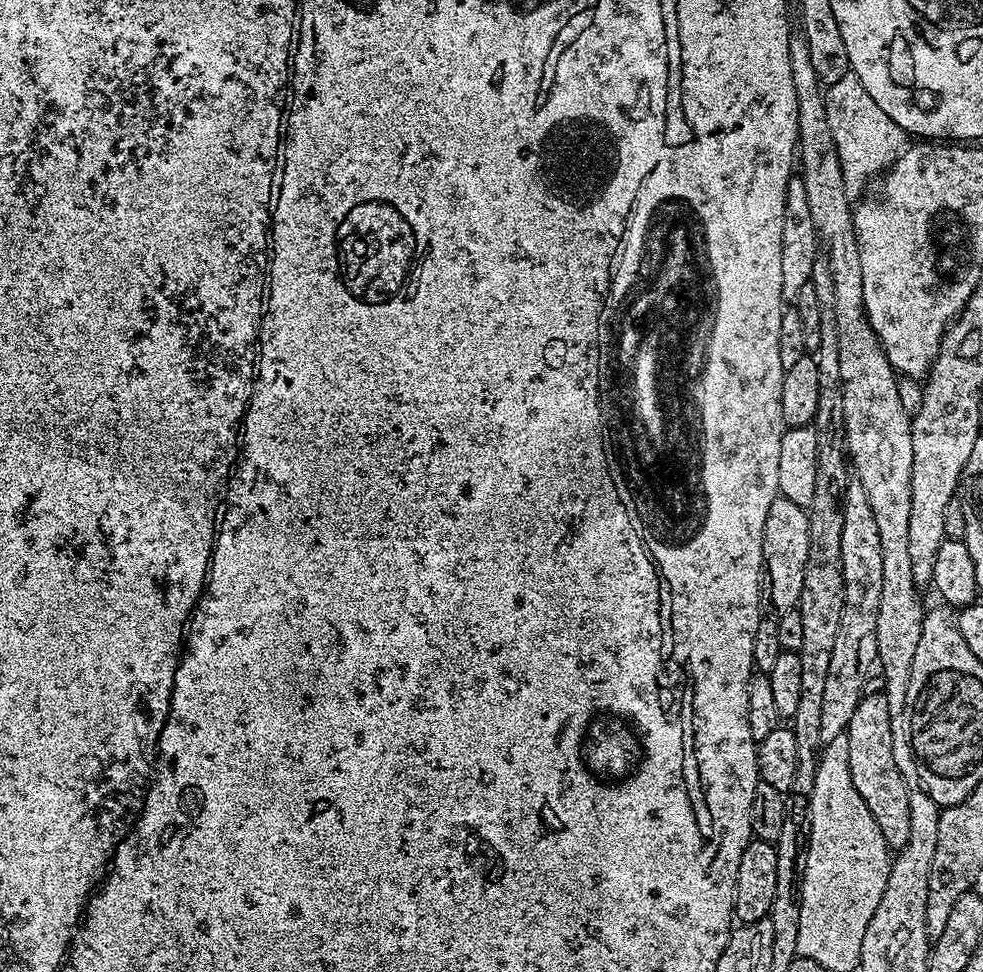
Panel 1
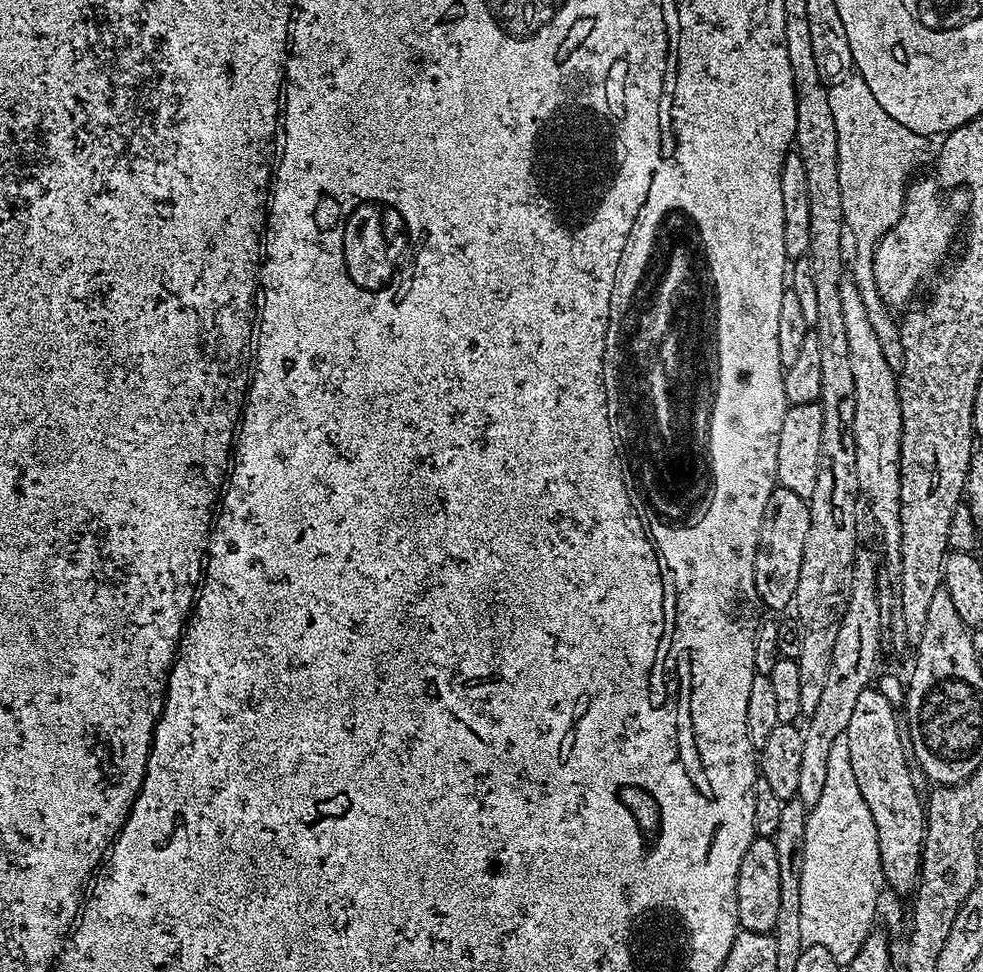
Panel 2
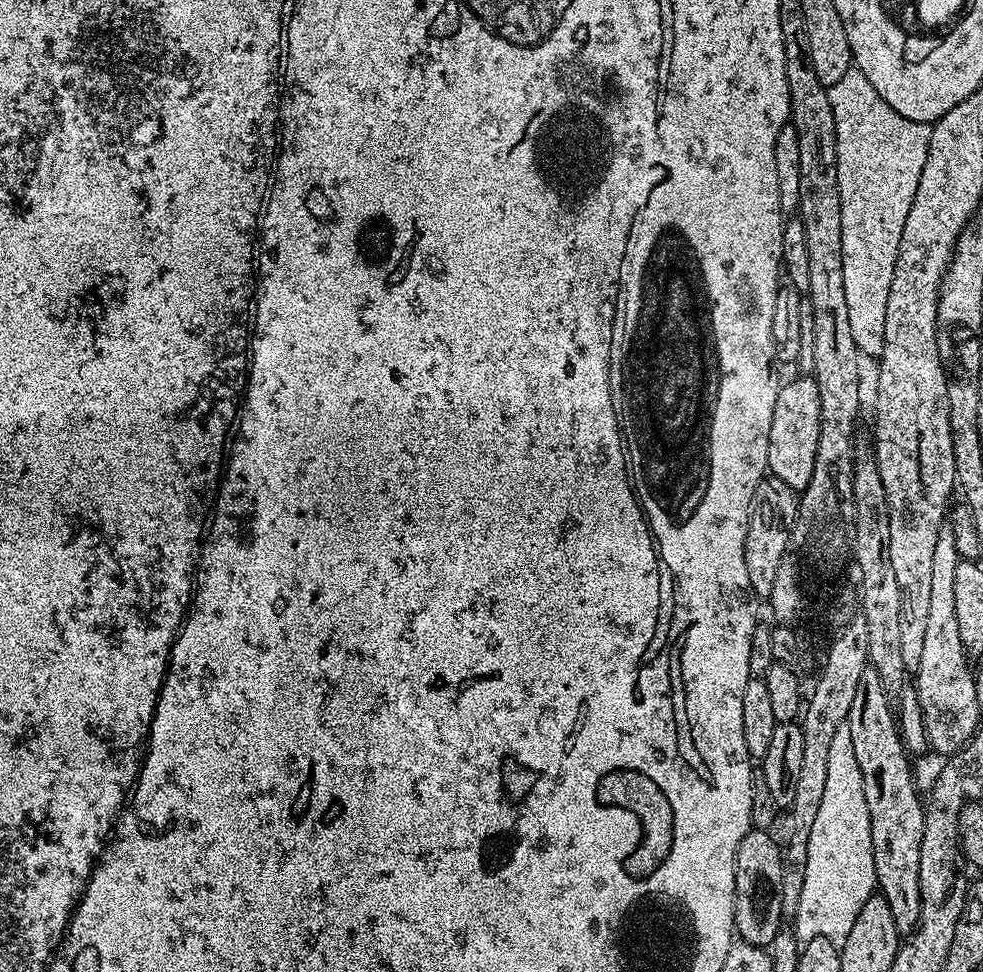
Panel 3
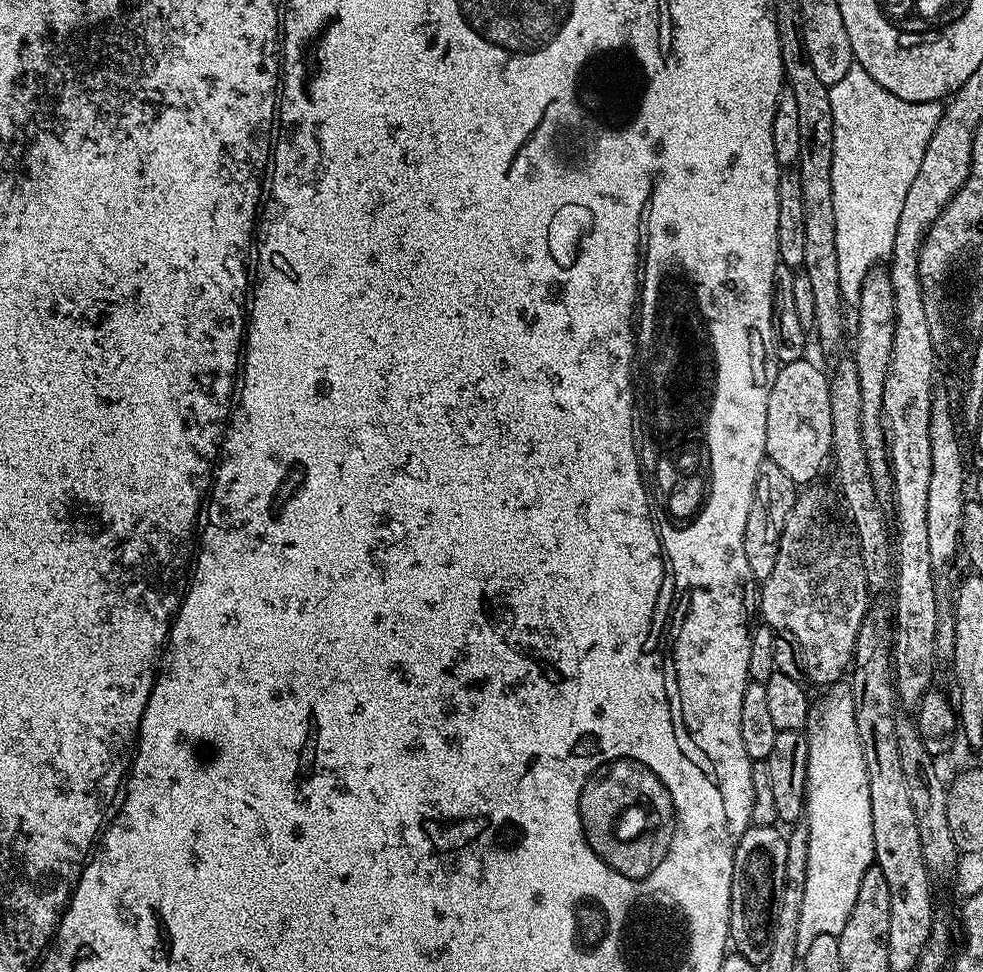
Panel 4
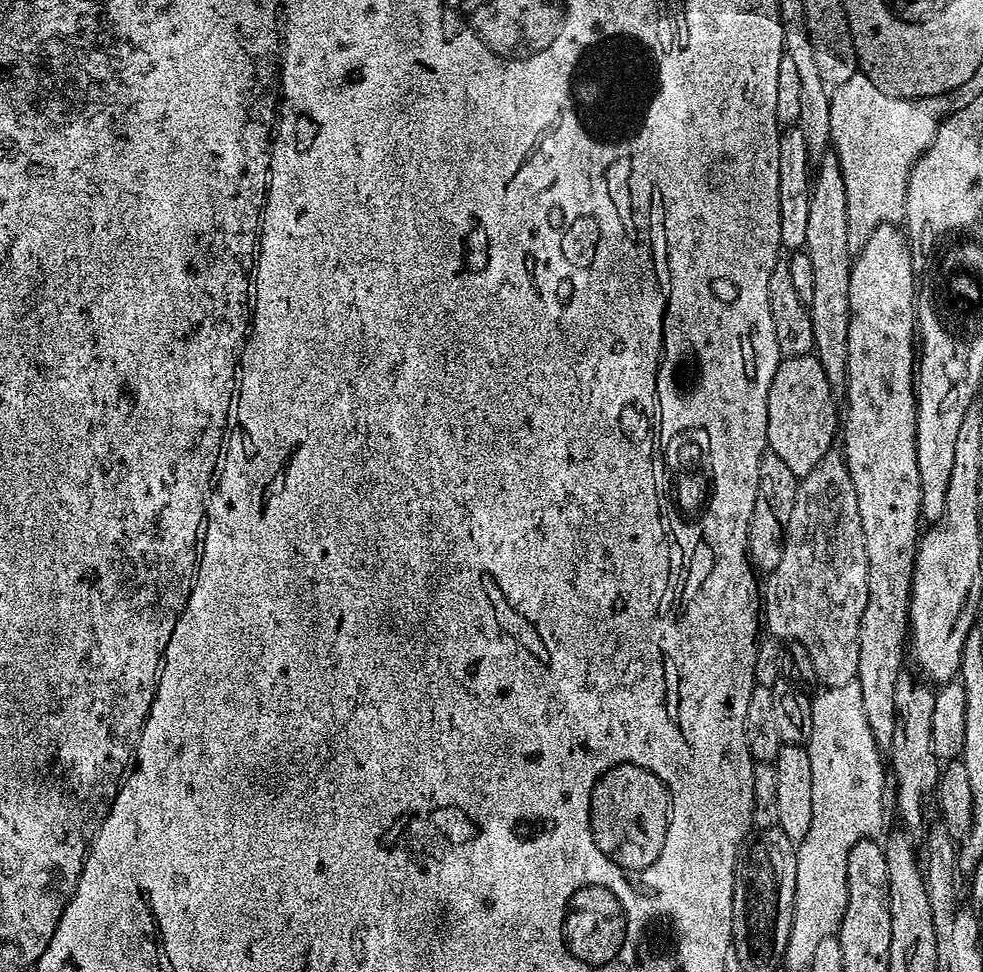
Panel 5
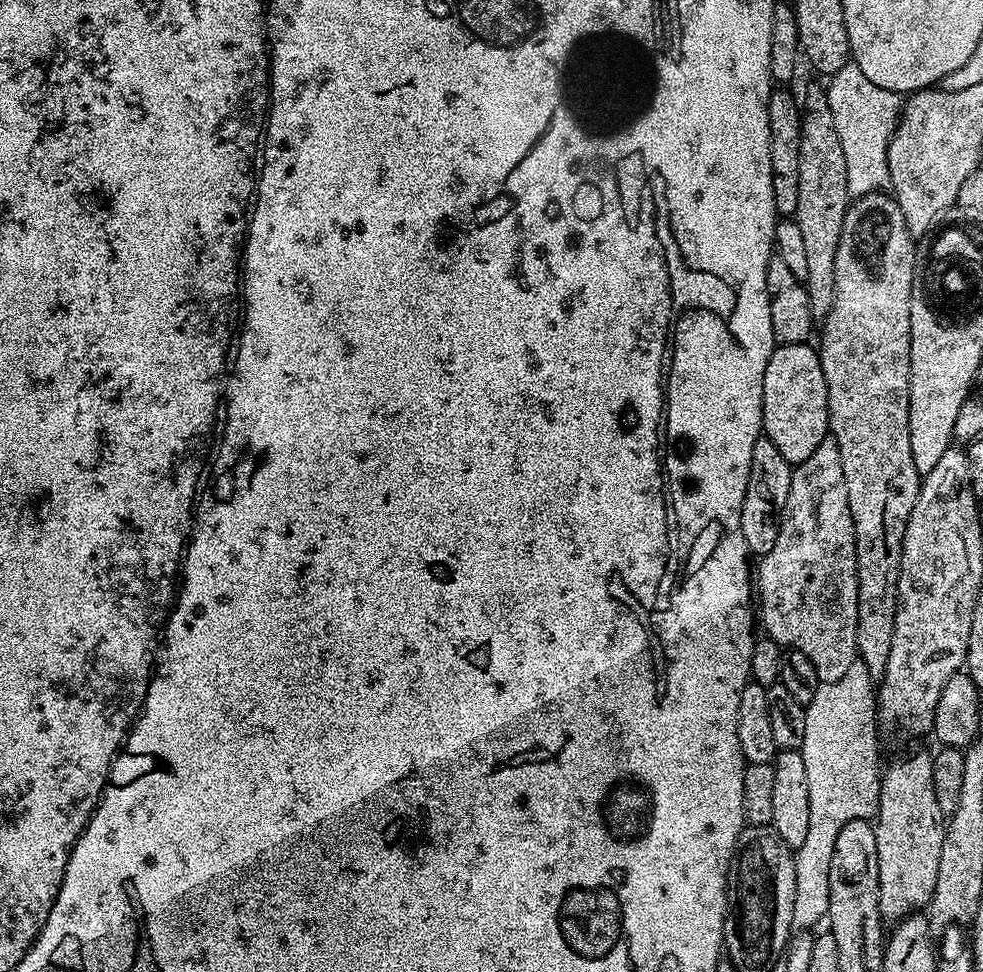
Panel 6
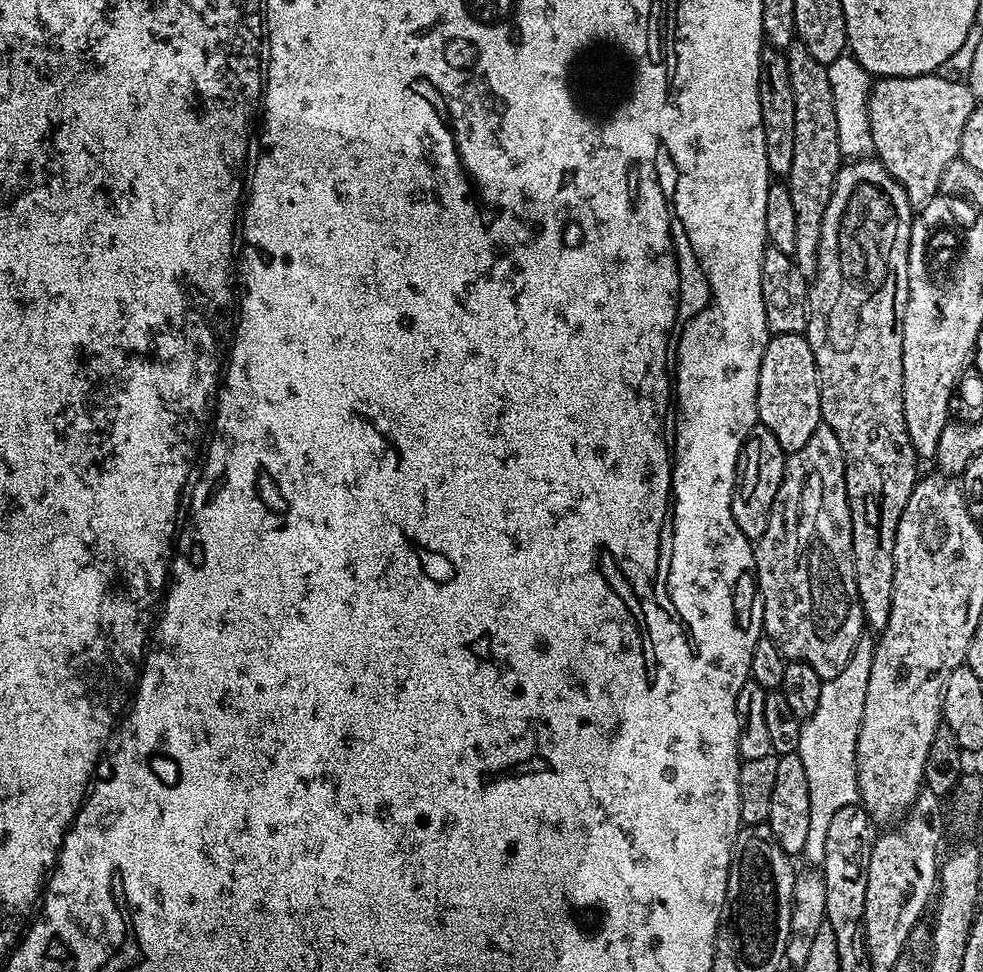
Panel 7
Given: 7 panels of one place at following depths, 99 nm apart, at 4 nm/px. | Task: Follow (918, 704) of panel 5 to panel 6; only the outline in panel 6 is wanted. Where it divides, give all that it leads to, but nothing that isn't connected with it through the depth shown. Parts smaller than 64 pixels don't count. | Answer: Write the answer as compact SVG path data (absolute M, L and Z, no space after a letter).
M912 752L909 756L900 756L889 768L887 765L883 769L880 801L874 817L878 842L878 906L881 920L899 922L906 916L919 913L932 901L934 882L938 882L938 858L942 855L945 823L946 814L942 806L938 806L938 798L934 794L934 770L929 753Z

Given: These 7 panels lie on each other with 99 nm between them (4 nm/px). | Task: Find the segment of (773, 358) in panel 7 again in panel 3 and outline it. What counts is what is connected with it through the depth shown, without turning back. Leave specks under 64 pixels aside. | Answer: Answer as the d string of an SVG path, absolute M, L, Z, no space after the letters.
M808 374L797 375L797 380L781 383L780 393L774 402L774 422L770 422L770 446L768 447L768 472L782 478L786 486L802 490L814 474L814 454L818 454L818 426L820 425L820 399L815 379Z

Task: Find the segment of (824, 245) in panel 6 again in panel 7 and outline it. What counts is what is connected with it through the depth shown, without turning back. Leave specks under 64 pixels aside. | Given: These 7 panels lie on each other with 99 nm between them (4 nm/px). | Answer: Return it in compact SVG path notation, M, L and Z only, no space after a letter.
M802 43L791 44L786 49L788 69L790 70L790 86L794 86L794 163L790 165L790 174L786 183L790 190L790 198L794 202L794 250L792 259L796 261L798 270L806 277L816 275L818 266L818 242L822 238L822 216L826 214L826 206L830 206L830 194L836 176L842 167L842 157L838 146L838 117L834 114L834 94L830 90L830 78L825 64L818 62L810 50Z

